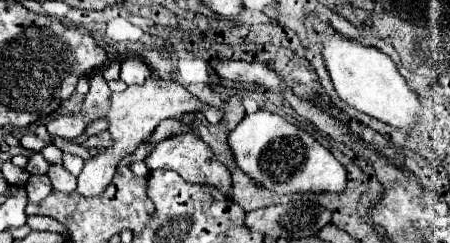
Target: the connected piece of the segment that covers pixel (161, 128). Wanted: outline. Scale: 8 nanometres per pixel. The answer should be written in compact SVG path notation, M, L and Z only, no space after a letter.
M165 119L165 121L161 121L155 127L155 131L151 133L151 137L145 143L149 143L151 147L155 147L163 139L167 139L169 135L177 135L177 133L185 133L185 131L191 131L191 125L185 125L185 123L177 121L177 119Z

